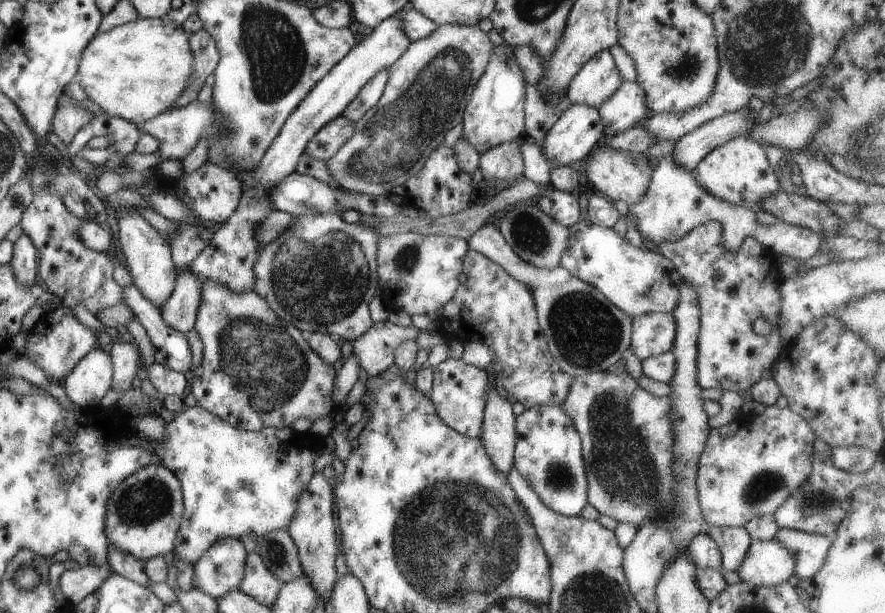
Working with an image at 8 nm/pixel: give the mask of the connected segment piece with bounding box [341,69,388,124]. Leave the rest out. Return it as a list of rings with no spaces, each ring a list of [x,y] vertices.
[[[381,69],[373,78],[370,78],[357,92],[357,96],[343,108],[341,116],[347,118],[351,124],[357,122],[372,106],[377,104],[377,100],[383,92],[387,80],[387,69]]]

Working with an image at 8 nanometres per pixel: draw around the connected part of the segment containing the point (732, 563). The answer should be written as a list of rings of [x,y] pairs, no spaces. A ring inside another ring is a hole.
[[[707,524],[705,533],[717,544],[721,553],[720,568],[727,572],[735,571],[752,541],[745,527],[709,526]]]

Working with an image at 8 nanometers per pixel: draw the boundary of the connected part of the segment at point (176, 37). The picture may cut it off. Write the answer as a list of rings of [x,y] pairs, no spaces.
[[[137,18],[95,34],[81,52],[74,81],[103,113],[137,124],[173,104],[189,86],[191,66],[189,38],[180,24],[162,18]]]

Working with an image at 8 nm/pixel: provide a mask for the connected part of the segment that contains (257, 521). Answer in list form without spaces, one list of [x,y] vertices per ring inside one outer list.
[[[201,406],[186,407],[179,414],[165,422],[165,436],[159,442],[151,442],[143,434],[138,434],[149,443],[163,466],[178,478],[182,490],[183,512],[181,522],[173,538],[173,554],[194,565],[205,550],[219,538],[240,540],[245,532],[255,534],[255,538],[265,536],[271,530],[287,530],[293,510],[297,510],[297,496],[305,490],[307,481],[313,476],[314,458],[324,447],[323,439],[310,433],[297,433],[287,428],[267,427],[257,432],[242,431],[229,426],[228,422],[203,410]]]

